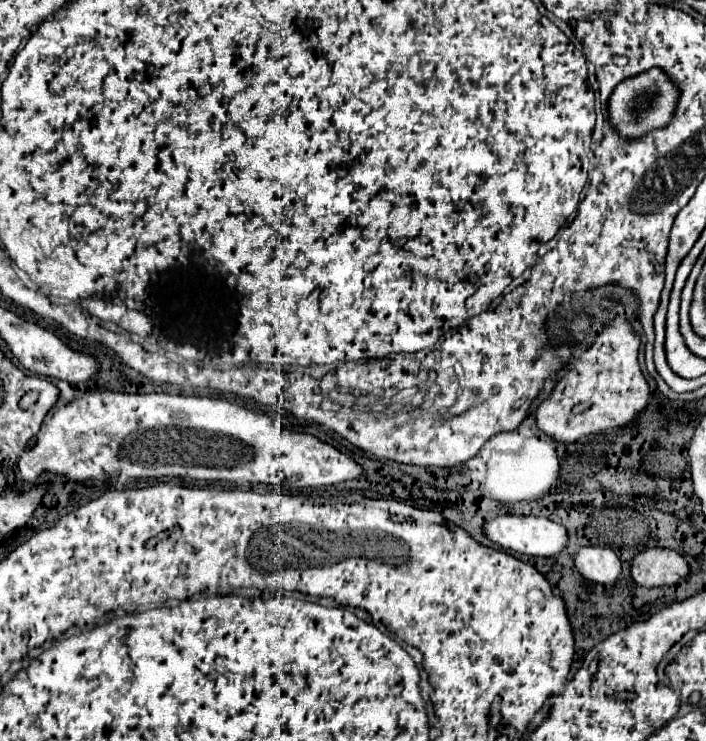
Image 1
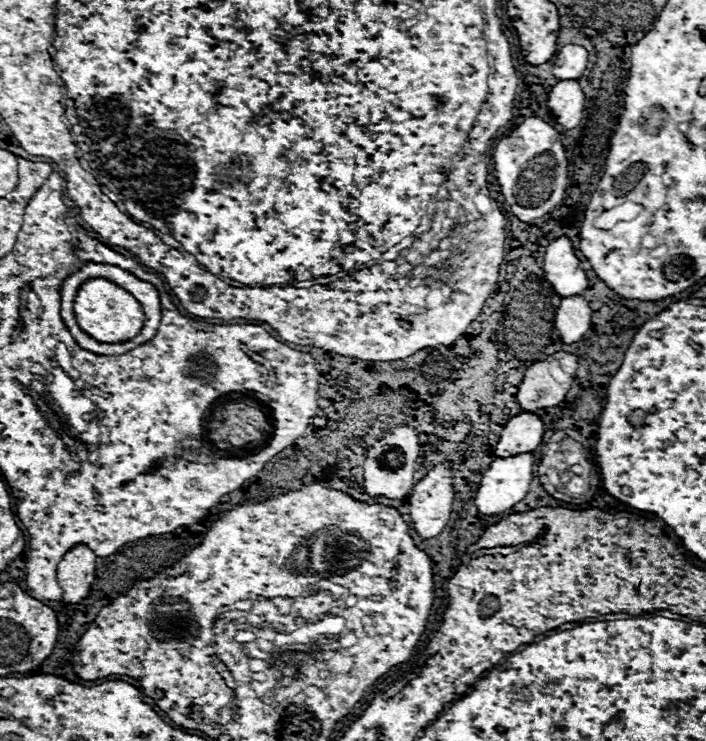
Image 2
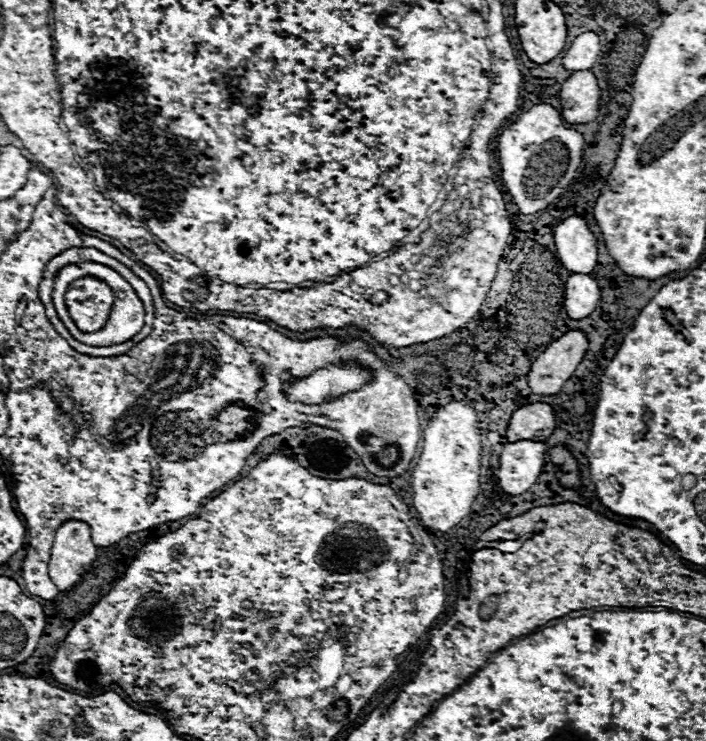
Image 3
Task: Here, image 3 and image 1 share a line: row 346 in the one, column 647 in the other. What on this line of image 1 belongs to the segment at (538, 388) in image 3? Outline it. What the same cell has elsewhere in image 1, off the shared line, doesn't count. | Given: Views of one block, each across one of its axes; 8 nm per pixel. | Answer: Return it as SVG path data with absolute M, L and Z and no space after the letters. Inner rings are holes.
M646 548L630 560L630 576L644 588L672 586L690 572L684 558L670 548Z

